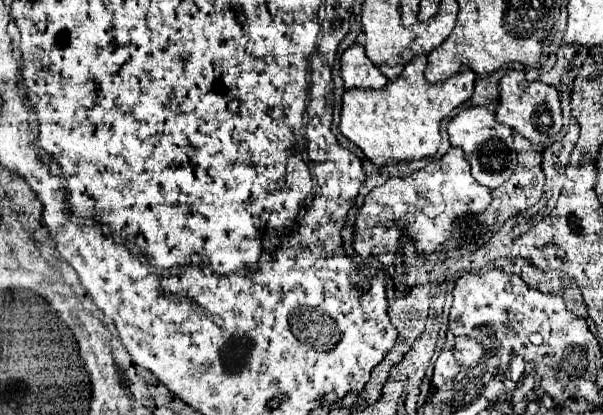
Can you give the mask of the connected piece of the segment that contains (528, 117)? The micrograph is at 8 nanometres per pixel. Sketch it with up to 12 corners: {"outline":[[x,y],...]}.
{"outline":[[507,70],[497,122],[533,144],[561,132],[559,92]]}

